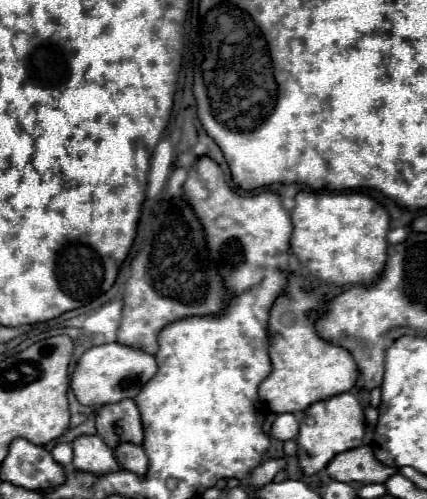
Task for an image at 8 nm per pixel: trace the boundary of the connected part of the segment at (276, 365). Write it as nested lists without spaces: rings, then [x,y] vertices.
[[[291,273],[289,283],[285,287],[285,295],[281,295],[271,309],[269,355],[273,371],[259,385],[259,399],[265,401],[273,413],[299,413],[321,399],[329,399],[333,395],[355,389],[359,373],[351,353],[343,347],[323,341],[315,333],[313,321],[307,317],[311,309],[317,309],[319,313],[325,311],[327,299],[319,291],[323,287],[325,285],[321,281],[315,281],[311,275]]]

